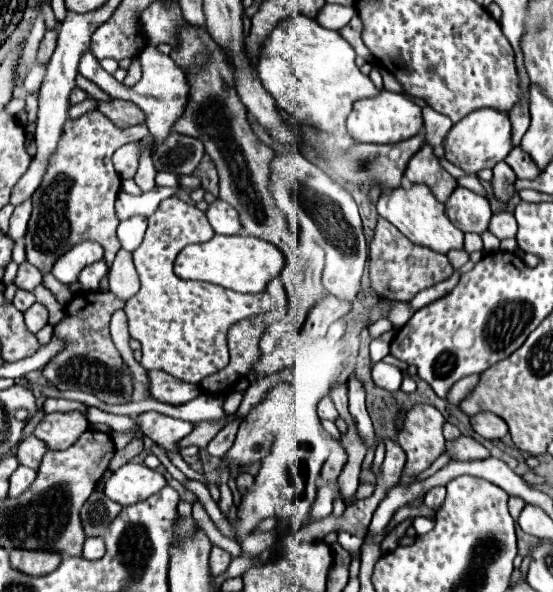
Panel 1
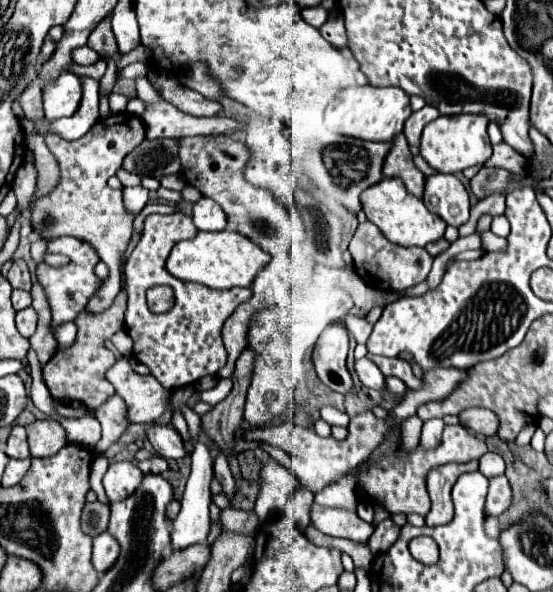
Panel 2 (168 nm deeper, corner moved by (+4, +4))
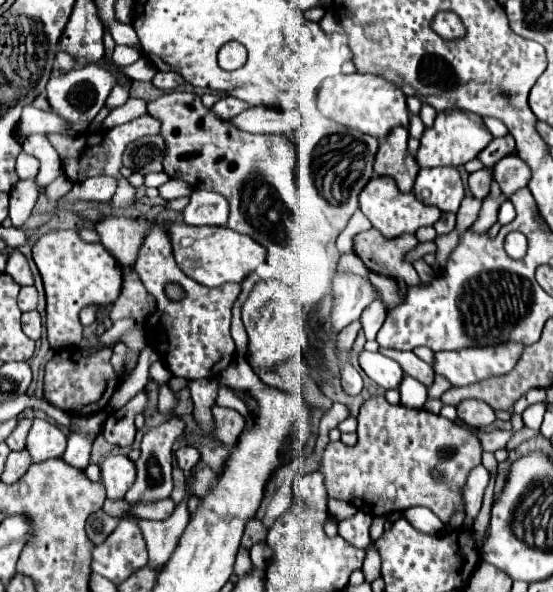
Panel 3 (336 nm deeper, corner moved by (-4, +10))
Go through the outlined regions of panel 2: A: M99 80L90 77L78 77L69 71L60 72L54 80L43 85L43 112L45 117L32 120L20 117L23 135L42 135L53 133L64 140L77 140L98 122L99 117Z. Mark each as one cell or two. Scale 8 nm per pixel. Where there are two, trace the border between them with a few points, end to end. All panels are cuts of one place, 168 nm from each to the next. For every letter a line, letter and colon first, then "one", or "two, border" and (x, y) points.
A: two, border (81, 77), (82, 98), (74, 113), (57, 119), (45, 117)

